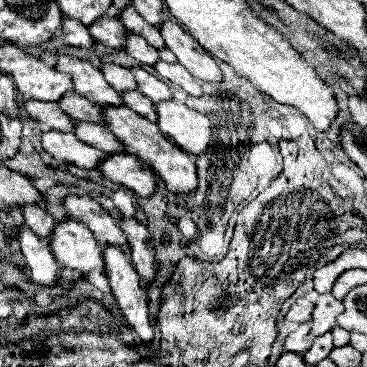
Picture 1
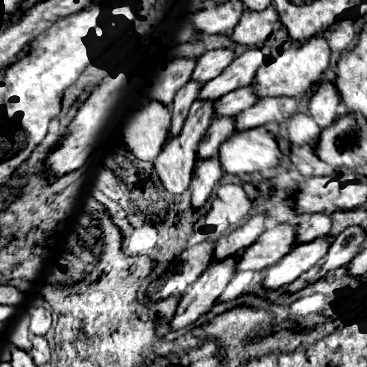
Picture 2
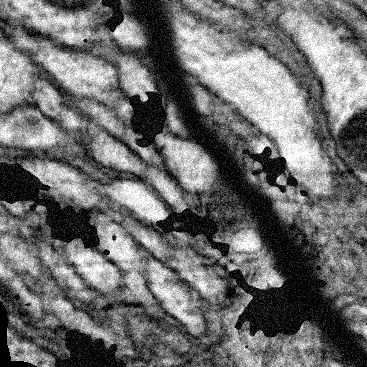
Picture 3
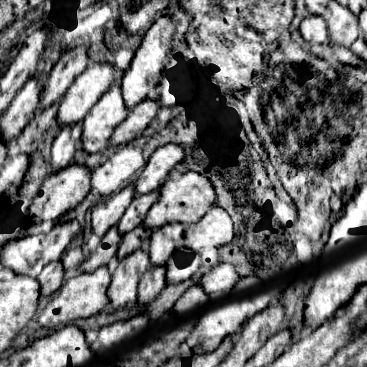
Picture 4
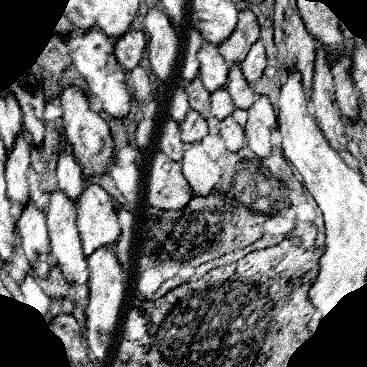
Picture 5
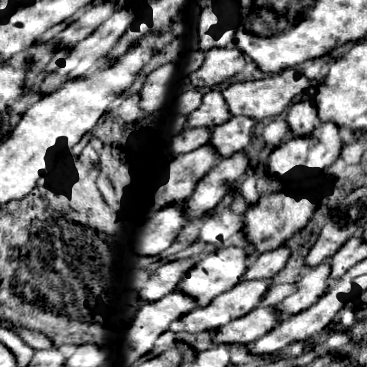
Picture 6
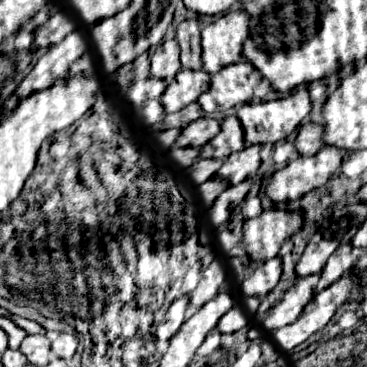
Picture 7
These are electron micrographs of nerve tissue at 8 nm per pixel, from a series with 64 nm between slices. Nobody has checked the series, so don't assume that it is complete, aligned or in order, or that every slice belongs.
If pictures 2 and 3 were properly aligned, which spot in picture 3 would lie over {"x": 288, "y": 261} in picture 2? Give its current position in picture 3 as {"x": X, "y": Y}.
{"x": 88, "y": 253}

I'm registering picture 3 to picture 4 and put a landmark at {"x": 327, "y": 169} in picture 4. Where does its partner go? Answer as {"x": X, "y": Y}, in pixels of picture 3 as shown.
{"x": 298, "y": 227}

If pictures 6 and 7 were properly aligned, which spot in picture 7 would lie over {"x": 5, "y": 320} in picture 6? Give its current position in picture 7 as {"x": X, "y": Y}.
{"x": 5, "y": 304}

